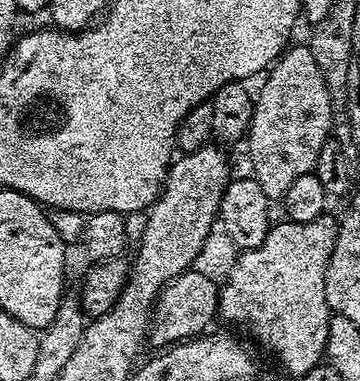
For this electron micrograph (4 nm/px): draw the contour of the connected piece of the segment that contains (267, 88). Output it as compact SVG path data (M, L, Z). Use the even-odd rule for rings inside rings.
M287 46L269 68L265 78L261 80L262 88L256 91L254 101L254 121L250 124L246 139L253 178L272 201L285 198L288 189L295 181L313 172L320 149L326 140L331 138L334 125L334 106L330 100L328 85L324 85L324 73L320 73L320 65L316 65L316 57L312 57L309 46L294 46Z

